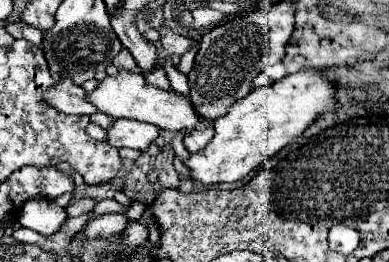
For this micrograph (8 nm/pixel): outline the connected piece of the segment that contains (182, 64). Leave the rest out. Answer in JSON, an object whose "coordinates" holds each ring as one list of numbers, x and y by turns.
{"coordinates":[[195,36,193,40,195,40,195,48,193,48,193,50,189,50,187,54,183,54,183,56,181,56,181,60,177,62,177,70,179,70,181,74,189,74,189,72,191,72,191,68,193,68,193,58,195,58,195,52,197,52,197,46,199,46,199,40,201,40,201,38,199,38,199,36]]}

